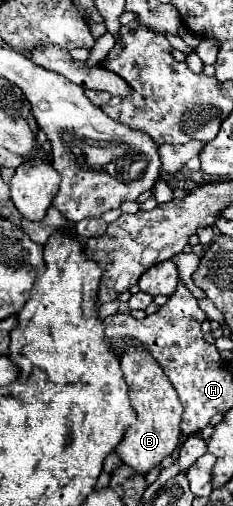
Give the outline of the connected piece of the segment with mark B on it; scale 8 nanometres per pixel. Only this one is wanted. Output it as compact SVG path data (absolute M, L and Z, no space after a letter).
M127 343L127 355L121 359L121 369L125 373L125 381L129 383L129 401L137 413L137 421L125 431L123 441L119 443L115 453L127 467L141 475L147 475L153 467L161 465L161 461L175 451L181 435L179 423L183 407L173 385L149 353L133 349Z

